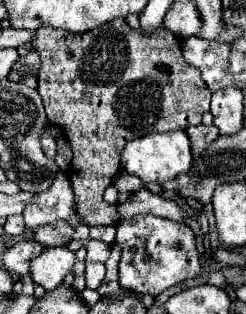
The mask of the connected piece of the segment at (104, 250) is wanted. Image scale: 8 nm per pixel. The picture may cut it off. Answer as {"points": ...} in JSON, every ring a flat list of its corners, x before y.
{"points":[[93,239,72,240,69,242,68,247,73,252,82,247,87,249,87,257,85,257,87,263,105,263,107,257,109,257,109,245,103,243,103,241,93,241]]}

